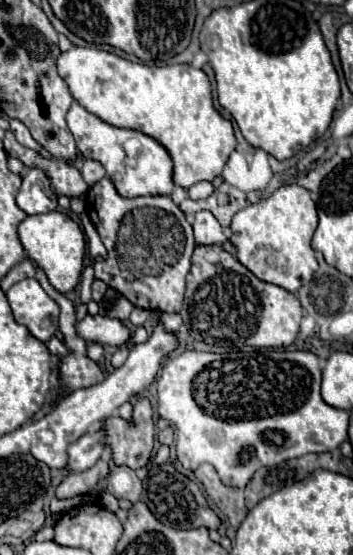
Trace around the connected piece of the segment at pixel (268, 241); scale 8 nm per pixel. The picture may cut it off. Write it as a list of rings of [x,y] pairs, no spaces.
[[[285,185],[271,197],[237,211],[231,221],[233,235],[229,239],[237,249],[237,259],[261,281],[297,293],[297,289],[309,283],[317,271],[315,251],[311,249],[311,237],[318,225],[317,210],[317,203],[307,189]]]

